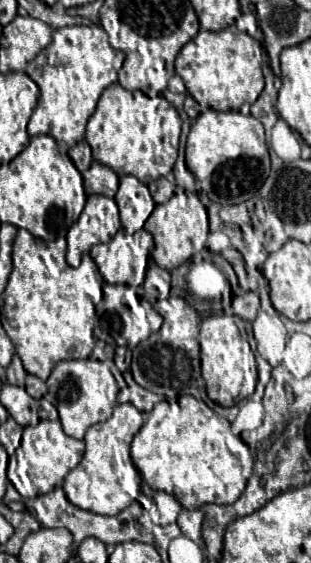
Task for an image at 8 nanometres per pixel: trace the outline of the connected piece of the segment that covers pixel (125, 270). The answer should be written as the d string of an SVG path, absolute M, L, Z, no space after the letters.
M145 229L132 235L119 230L111 242L93 246L91 258L105 282L138 287L144 282L153 247L153 237Z

